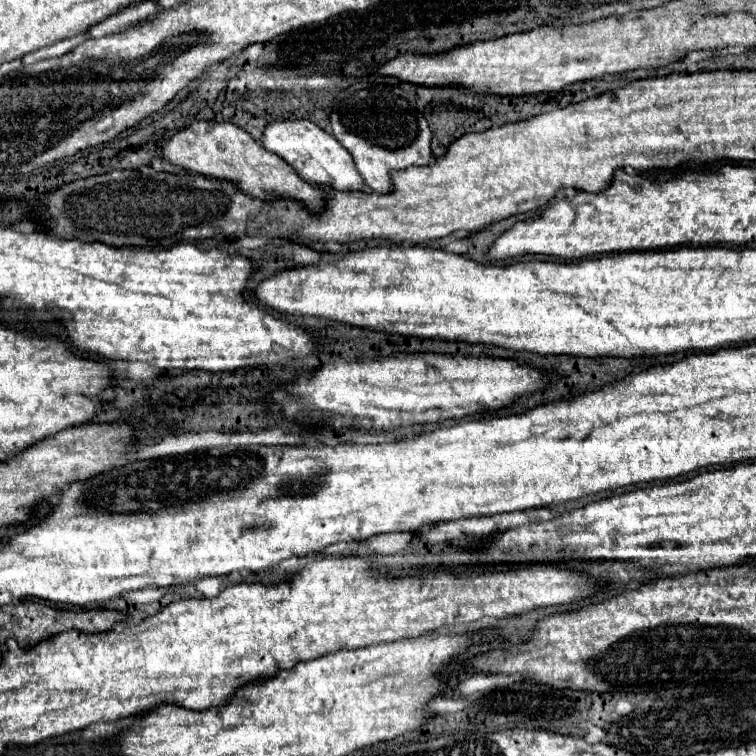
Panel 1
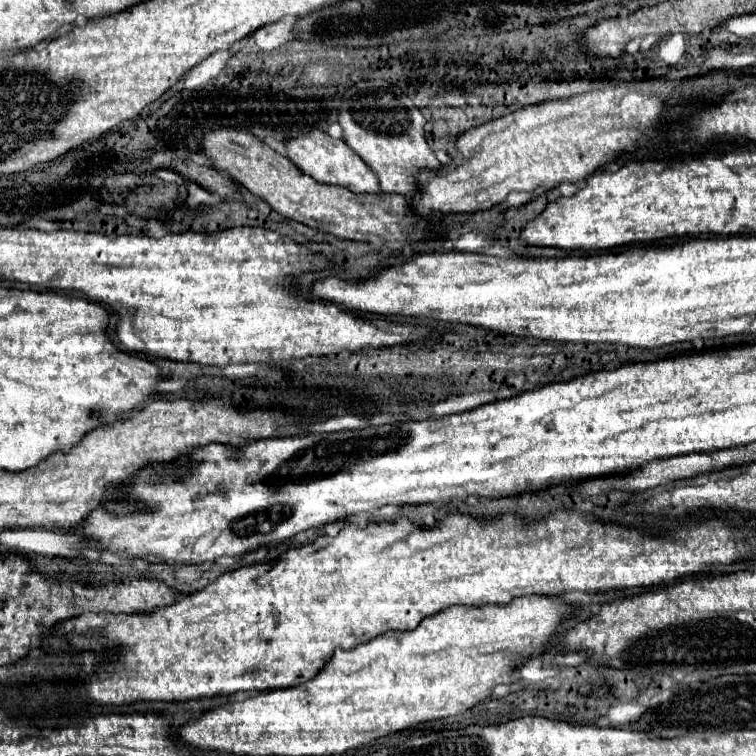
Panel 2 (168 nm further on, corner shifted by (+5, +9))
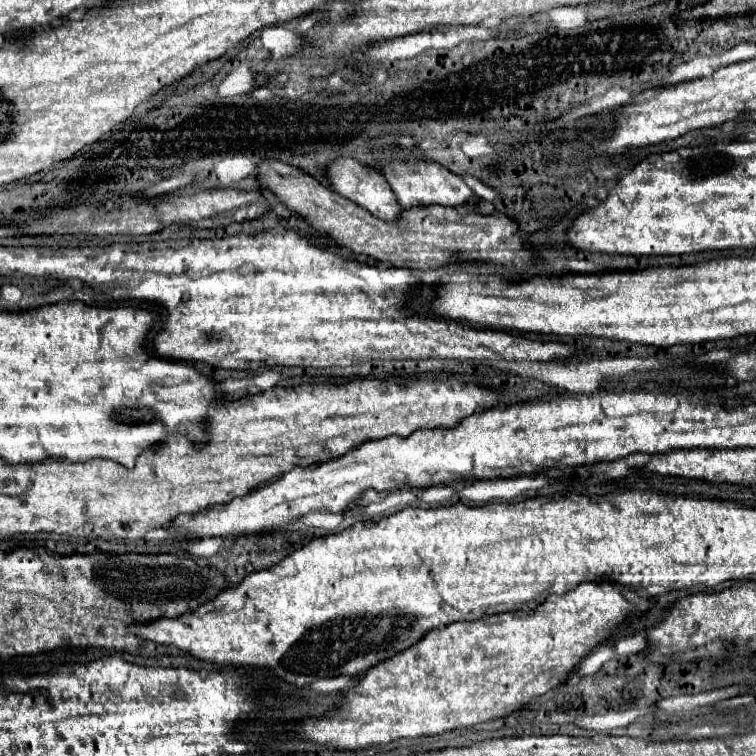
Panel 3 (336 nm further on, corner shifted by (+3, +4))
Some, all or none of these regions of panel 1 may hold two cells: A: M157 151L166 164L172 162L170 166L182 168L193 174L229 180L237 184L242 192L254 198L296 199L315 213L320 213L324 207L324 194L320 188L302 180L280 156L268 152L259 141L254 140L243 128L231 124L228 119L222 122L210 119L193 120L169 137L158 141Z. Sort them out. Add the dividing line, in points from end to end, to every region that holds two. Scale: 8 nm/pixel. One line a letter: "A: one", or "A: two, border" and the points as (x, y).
A: one

